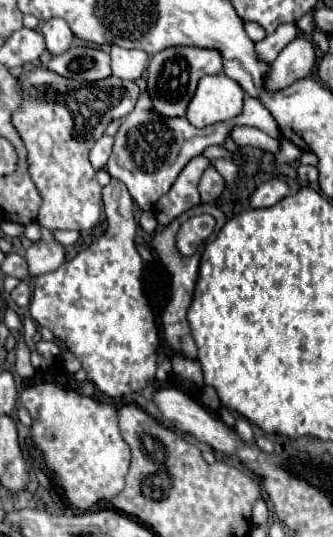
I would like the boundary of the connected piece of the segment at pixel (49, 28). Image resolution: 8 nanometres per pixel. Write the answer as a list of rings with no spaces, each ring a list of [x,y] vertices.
[[[64,19],[46,21],[42,27],[42,33],[46,37],[46,47],[52,55],[64,53],[72,45],[72,39],[74,39],[74,33]]]

